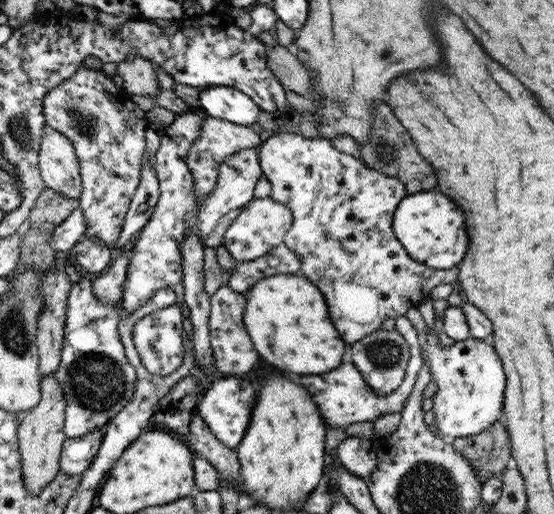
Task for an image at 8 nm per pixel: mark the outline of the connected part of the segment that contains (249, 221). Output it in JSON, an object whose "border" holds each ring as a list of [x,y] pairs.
{"border":[[[270,196],[265,198],[255,197],[242,207],[240,215],[226,230],[223,246],[226,247],[234,260],[249,262],[258,259],[283,243],[293,221],[292,212],[286,205],[276,203]]]}

